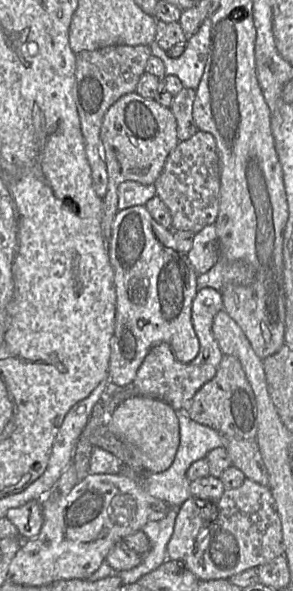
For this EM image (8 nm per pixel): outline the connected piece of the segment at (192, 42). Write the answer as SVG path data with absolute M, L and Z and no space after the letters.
M207 17L202 22L198 31L187 39L184 52L177 58L169 57L168 54L155 42L150 45L151 54L163 61L165 73L167 75L177 76L185 88L192 88L196 90L200 83L209 52L211 27L211 19Z

